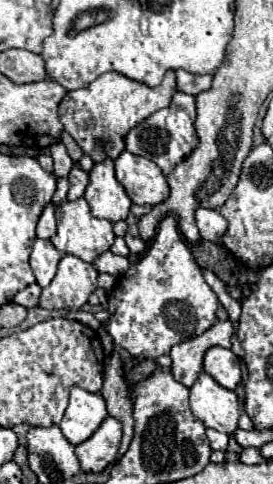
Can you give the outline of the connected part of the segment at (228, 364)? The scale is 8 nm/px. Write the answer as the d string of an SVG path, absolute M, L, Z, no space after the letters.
M210 347L204 355L204 371L226 389L234 389L240 381L238 357L224 347Z

